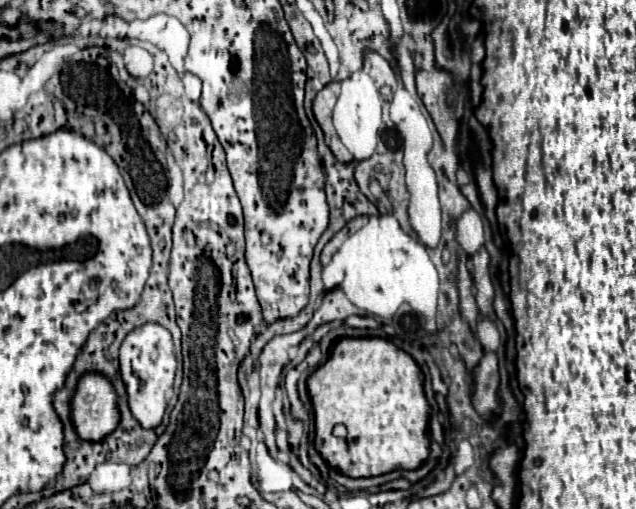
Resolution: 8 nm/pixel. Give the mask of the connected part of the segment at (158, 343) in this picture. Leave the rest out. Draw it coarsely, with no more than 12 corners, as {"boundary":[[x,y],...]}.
{"boundary":[[144,324],[119,350],[128,406],[156,428],[176,356],[164,326]]}

